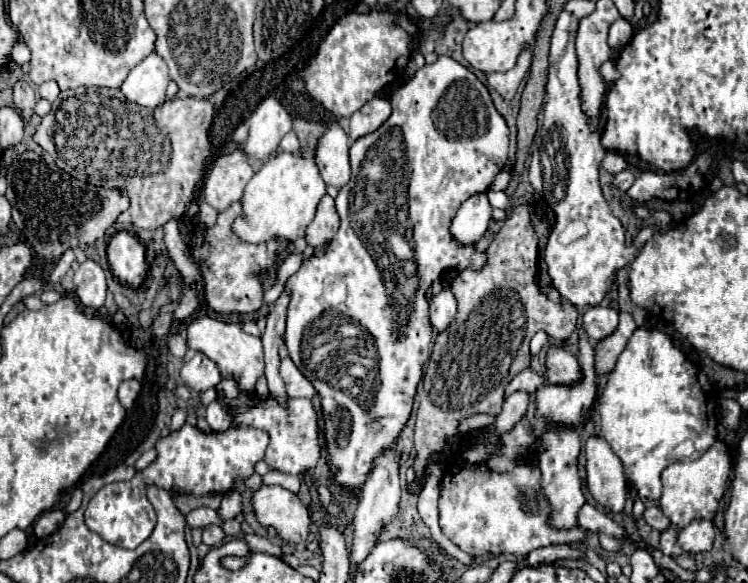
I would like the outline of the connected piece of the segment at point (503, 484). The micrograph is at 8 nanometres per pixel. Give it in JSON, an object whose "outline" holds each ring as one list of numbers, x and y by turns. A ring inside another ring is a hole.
{"outline":[[523,417,511,431,497,435,489,429,489,435,477,435,477,445,471,445,457,459,459,471,447,471,441,485,439,497,439,525,445,537,449,537,459,549,471,557,483,555,515,555,527,557,533,549,575,543,583,539,579,527,557,529,549,525,551,509,549,501,541,489,541,471,535,461,535,441,533,425],[491,459,491,471,489,471],[535,493,537,509,535,513,523,511,521,495]]}

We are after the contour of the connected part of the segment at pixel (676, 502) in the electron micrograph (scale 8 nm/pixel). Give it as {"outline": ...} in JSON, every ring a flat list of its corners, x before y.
{"outline":[[717,441,697,461,681,461,681,463,669,465,661,473,661,483,663,483,663,493,659,499,661,511,679,529,687,527,693,519,713,519,713,515,719,507,719,501,723,497,725,483,729,479,729,471,731,471,731,459,729,459,725,443,721,443,721,441]]}

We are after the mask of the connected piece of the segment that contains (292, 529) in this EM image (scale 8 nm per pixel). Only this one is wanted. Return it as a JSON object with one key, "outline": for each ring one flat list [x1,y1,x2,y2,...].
{"outline":[[263,485,253,495,253,507,259,523,275,527,283,541,297,545,309,537,309,511,295,493,279,485]]}

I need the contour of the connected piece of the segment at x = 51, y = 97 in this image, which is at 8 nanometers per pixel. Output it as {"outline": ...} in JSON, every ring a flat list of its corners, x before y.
{"outline":[[45,81,45,83,39,87,39,95,41,95,43,99,47,99,49,103,53,103,53,101,57,99,57,95,59,95,59,87,57,87,57,83,53,83,53,81]]}

